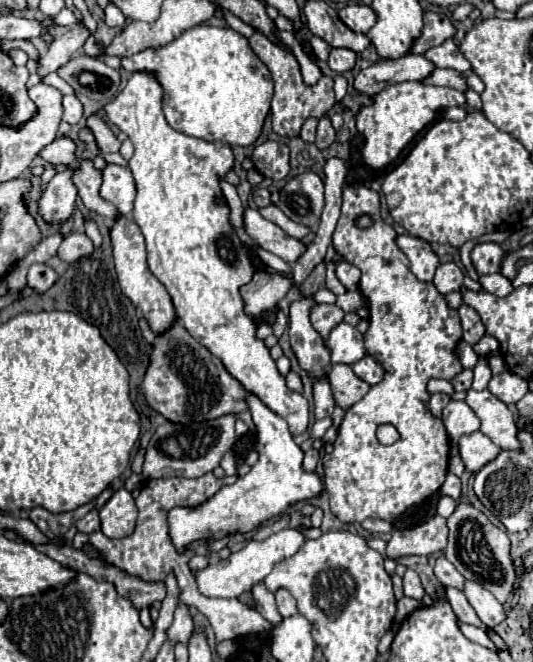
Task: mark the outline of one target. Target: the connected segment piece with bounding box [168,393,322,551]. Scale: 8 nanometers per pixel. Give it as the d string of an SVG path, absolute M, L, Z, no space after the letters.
M248 393L246 401L252 413L252 421L256 425L256 437L258 437L256 449L260 453L260 459L248 475L240 477L234 485L222 487L204 505L196 509L176 507L168 513L170 535L178 551L182 551L190 541L196 541L196 539L212 537L216 541L226 533L236 533L236 531L246 533L254 529L256 525L268 521L270 517L278 517L280 513L288 511L290 505L304 499L314 499L322 489L320 477L316 473L302 471L304 453L294 443L288 431L288 423L280 415L270 411L256 395Z

